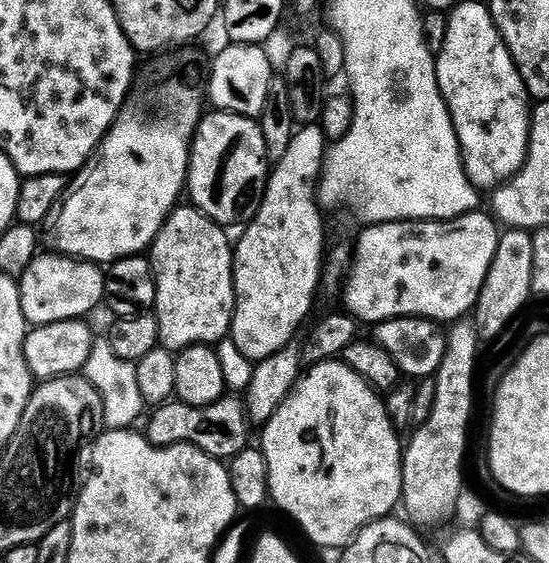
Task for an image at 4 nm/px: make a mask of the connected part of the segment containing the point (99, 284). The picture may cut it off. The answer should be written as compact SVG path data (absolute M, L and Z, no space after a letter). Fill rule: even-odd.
M54 252L36 253L25 272L18 279L21 292L21 308L25 308L25 320L32 327L51 326L57 322L83 320L90 310L104 305L104 271L94 262L80 260Z

